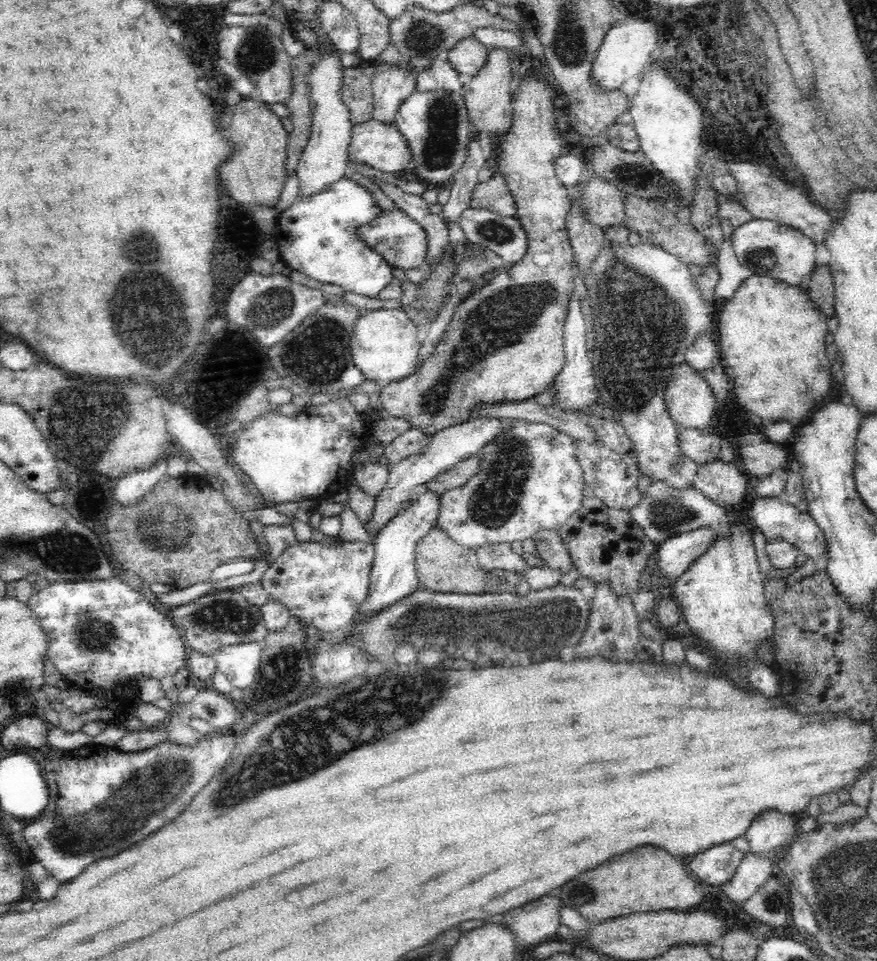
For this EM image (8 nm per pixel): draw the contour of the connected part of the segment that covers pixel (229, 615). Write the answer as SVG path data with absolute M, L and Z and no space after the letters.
M236 589L208 592L187 604L167 610L182 633L186 646L211 655L220 645L263 642L268 632L260 607L250 604Z

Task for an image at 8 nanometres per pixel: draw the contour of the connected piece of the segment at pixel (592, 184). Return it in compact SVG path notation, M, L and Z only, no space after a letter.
M593 176L588 180L586 188L576 193L584 193L582 207L588 213L588 219L606 228L608 225L617 225L624 220L624 200L626 195L616 185L610 183L604 176Z

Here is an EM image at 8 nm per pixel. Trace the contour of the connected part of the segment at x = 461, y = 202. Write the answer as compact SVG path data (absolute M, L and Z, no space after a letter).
M470 133L467 151L464 164L450 178L449 200L438 209L444 222L448 219L458 222L464 210L470 207L474 187L479 183L478 174L486 163L478 134Z

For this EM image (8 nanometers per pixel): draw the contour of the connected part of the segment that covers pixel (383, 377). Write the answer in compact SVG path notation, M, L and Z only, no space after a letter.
M406 304L400 308L379 309L364 312L356 322L351 341L351 356L354 365L368 380L380 383L400 380L415 373L418 366L421 342L417 336L417 324L405 312Z

